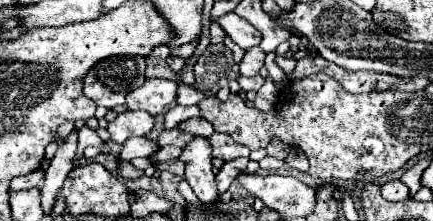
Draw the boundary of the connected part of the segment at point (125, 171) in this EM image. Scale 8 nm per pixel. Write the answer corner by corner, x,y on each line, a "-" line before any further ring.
118,159
118,175
124,179
124,181
134,181
134,179
140,179
144,175
144,171
136,169
132,163
128,161
122,161

